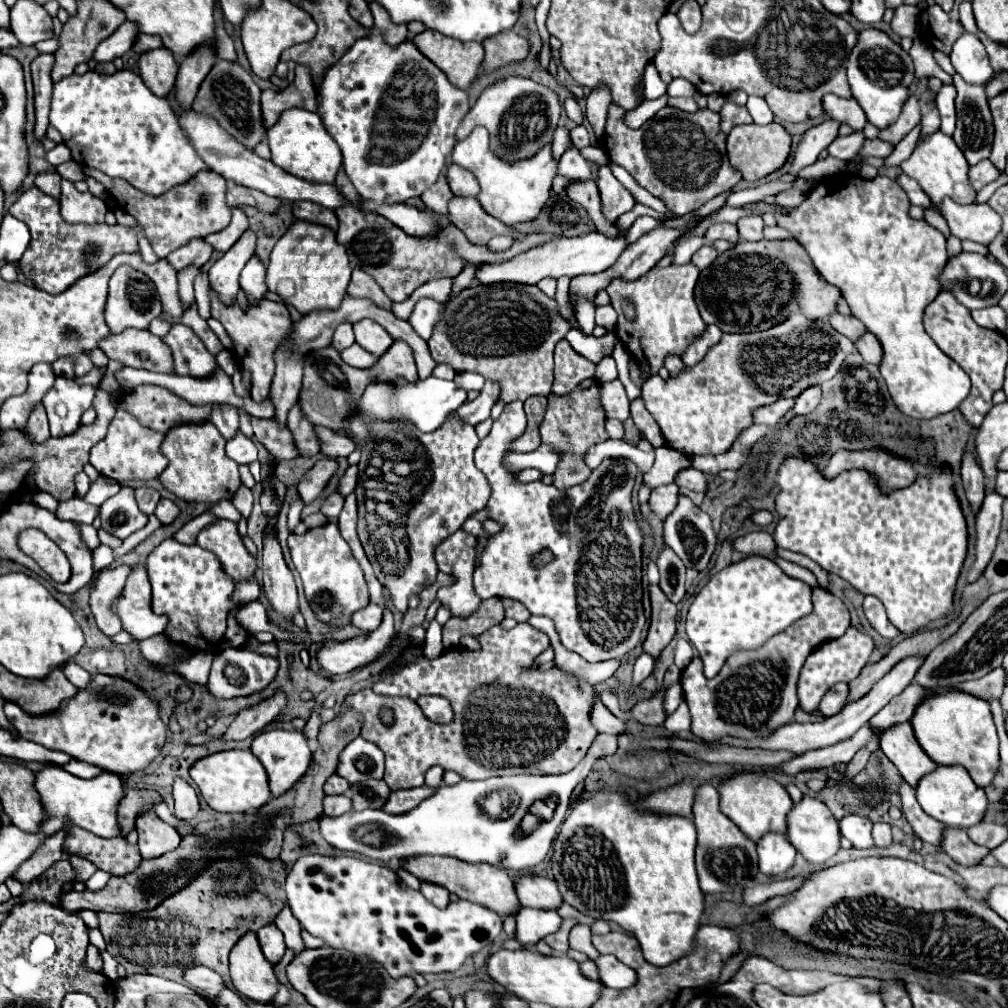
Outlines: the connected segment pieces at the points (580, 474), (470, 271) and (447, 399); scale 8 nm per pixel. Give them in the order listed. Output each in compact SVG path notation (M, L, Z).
M594 379L582 381L568 395L548 395L548 409L540 425L540 435L542 435L542 441L548 441L548 445L556 445L562 453L566 451L566 457L560 457L560 469L556 469L556 473L552 475L554 487L564 491L588 479L590 469L584 465L584 449L608 439L604 421L606 421L606 415L600 405L600 387Z
M468 265L458 277L454 277L454 283L452 283L452 293L458 295L460 291L468 289L474 285L474 265Z
M428 377L426 381L418 383L406 383L406 381L396 381L392 385L380 385L372 383L364 391L362 399L356 403L358 417L352 419L350 427L356 439L368 439L368 421L386 421L392 417L402 417L410 419L420 431L430 433L438 429L444 423L444 417L452 411L456 411L462 403L466 403L466 391L458 387L454 381L444 381L436 377Z

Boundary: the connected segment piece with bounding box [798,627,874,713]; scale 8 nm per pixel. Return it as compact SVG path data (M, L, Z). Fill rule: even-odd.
M850 629L844 637L824 643L820 649L816 649L808 661L804 663L804 669L800 673L800 681L798 681L798 699L800 699L800 707L808 713L818 709L820 699L824 697L824 693L828 691L828 687L832 687L838 681L852 681L860 675L862 667L866 665L870 653L874 651L872 639L868 635L864 635L860 629Z

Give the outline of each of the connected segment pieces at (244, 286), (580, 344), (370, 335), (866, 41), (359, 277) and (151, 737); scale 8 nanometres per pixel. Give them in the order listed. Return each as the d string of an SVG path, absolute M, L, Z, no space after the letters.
M252 257L240 273L240 289L244 291L250 305L258 305L266 297L268 287L264 277L266 277L264 265L260 265L260 261Z
M576 329L568 331L566 341L572 345L572 349L576 349L578 355L582 355L584 359L588 359L594 365L600 363L604 353L610 353L616 345L614 333L606 333L604 337L590 337L590 335L582 335Z
M362 319L362 321L354 323L354 333L356 333L356 343L376 357L384 355L390 349L390 345L394 343L392 337L388 335L388 331L372 319Z
M878 29L860 31L858 43L848 55L848 83L852 97L860 103L868 121L874 127L884 129L896 121L908 97L908 87L912 81L914 81L914 63L898 43L894 43L886 33Z
M362 269L352 271L352 281L348 285L348 295L352 295L352 297L368 297L368 299L376 301L376 305L380 305L382 309L392 307L392 301L388 301L386 293Z
M94 675L92 689L78 691L76 701L68 701L62 713L54 713L52 717L28 717L10 701L4 703L4 713L24 739L48 749L64 751L78 761L98 765L118 775L130 775L144 769L160 753L166 741L166 727L160 721L156 701L148 701L136 685L120 681L118 677Z

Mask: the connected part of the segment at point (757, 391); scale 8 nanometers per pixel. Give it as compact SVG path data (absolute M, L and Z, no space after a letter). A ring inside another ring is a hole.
M792 313L786 321L766 331L738 335L724 333L722 341L708 351L706 359L702 359L696 367L686 369L680 377L662 381L656 375L652 377L652 381L646 381L642 385L642 401L660 425L668 447L684 453L686 457L718 455L726 453L740 437L740 433L754 423L752 415L756 409L776 403L784 397L798 397L804 389L812 385L822 385L824 381L832 379L840 371L846 355L852 351L854 343L848 341L848 337L840 335L836 329L832 329L826 319L810 319L802 313Z

